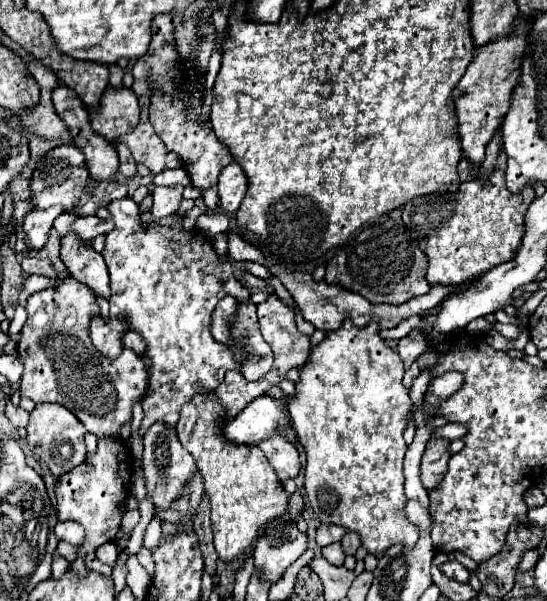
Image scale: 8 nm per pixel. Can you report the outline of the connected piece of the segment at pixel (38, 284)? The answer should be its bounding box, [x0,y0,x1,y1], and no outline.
[18,274,63,307]

